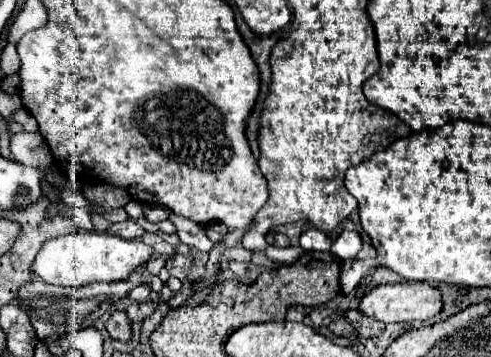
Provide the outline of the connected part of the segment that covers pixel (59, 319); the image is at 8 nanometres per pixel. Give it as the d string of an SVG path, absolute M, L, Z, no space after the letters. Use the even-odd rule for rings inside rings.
M146 267L136 269L136 273L132 273L132 277L128 277L128 281L116 281L116 283L96 283L96 285L88 285L88 287L60 287L60 285L48 285L40 279L26 283L24 287L20 287L18 291L18 301L20 307L24 311L28 311L28 317L38 333L40 339L50 337L52 333L74 333L80 329L86 329L88 325L94 325L108 309L110 305L114 305L118 299L126 297L136 285L148 285L152 291L160 291L162 289L162 281L158 275L152 275L146 271ZM68 299L78 301L80 305L68 305Z

